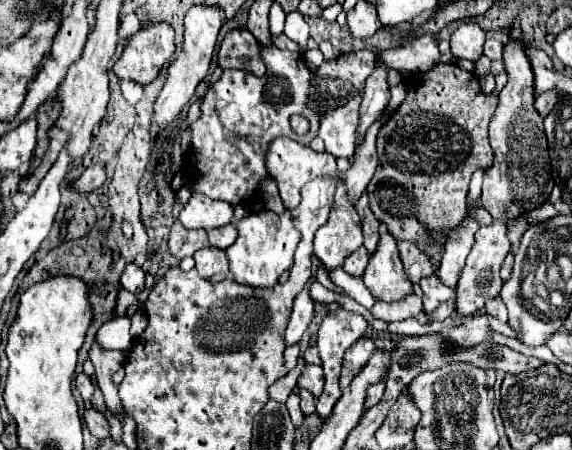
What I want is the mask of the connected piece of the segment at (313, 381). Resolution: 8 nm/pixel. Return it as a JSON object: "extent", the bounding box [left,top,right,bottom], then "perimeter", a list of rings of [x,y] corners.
{"extent":[298,366,324,398],"perimeter":[[[306,366],[300,380],[298,380],[298,386],[302,388],[308,388],[316,398],[320,398],[320,392],[324,390],[324,374],[322,374],[322,368],[320,366]]]}

